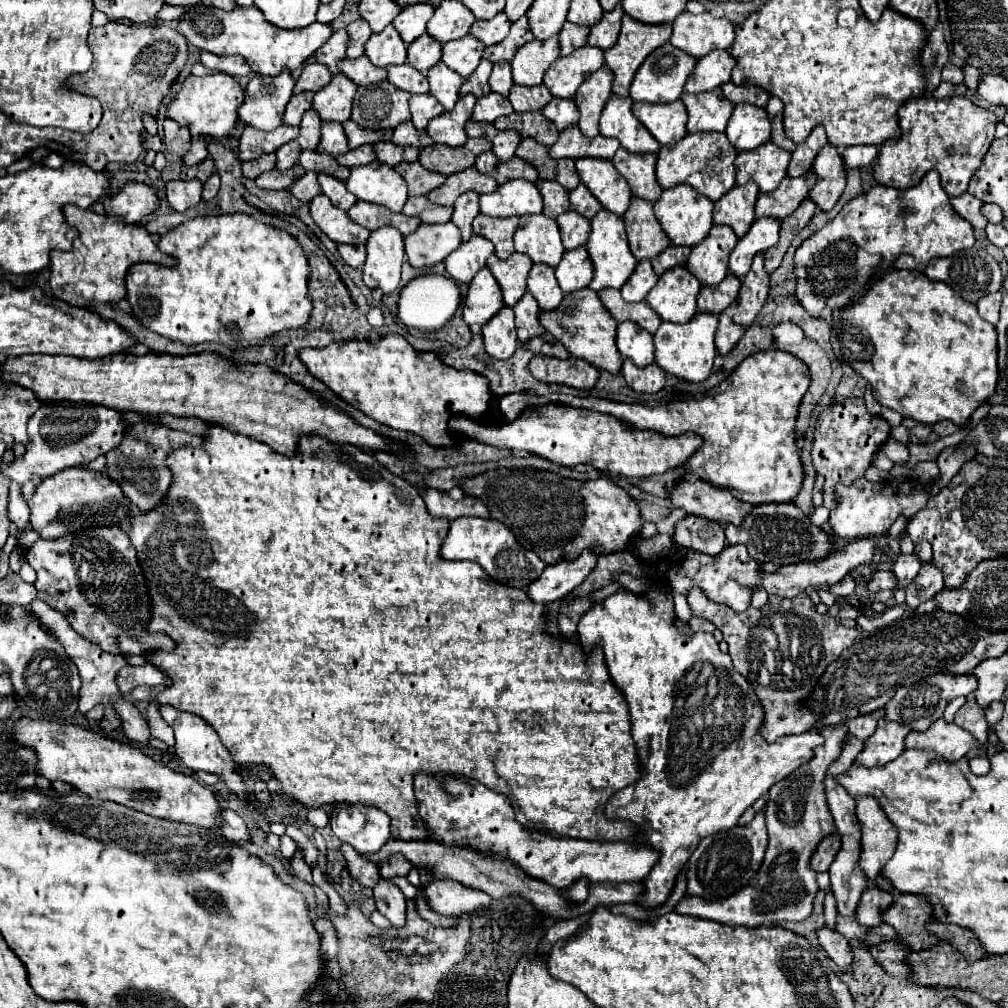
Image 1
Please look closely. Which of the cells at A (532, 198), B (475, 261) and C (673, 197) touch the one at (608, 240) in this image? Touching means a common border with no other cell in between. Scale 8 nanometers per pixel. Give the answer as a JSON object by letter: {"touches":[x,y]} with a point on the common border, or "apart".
{"A":"apart","B":"apart","C":"apart"}

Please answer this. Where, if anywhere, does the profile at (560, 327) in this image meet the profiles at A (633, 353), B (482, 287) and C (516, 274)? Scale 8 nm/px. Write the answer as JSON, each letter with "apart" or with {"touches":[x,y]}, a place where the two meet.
{"A":{"touches":[615,342]},"B":"apart","C":"apart"}

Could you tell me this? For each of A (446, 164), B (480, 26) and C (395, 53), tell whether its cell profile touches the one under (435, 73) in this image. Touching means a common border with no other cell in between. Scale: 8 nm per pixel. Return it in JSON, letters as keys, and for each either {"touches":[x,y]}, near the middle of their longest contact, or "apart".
{"A":"apart","B":"apart","C":"apart"}

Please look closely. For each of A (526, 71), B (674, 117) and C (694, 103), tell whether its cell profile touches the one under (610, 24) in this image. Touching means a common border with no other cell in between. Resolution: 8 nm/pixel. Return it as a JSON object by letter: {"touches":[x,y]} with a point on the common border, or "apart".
{"A":"apart","B":"apart","C":"apart"}

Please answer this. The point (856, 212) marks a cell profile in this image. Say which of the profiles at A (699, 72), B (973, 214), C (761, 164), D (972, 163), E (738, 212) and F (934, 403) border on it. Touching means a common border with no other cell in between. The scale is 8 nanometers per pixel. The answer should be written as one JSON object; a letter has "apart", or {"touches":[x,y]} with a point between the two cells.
{"A":"apart","B":{"touches":[961,216]},"C":"apart","D":{"touches":[919,182]},"E":"apart","F":{"touches":[854,301]}}

